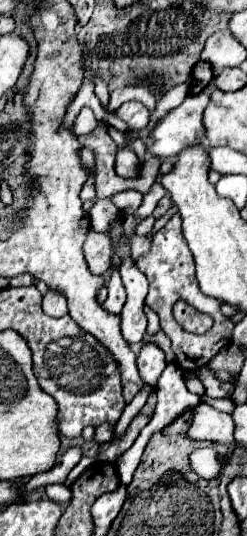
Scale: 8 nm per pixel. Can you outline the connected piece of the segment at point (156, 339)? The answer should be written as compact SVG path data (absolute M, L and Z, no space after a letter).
M159 331L157 334L153 335L153 337L149 334L146 334L143 338L143 343L146 344L150 342L155 343L163 350L166 355L167 364L176 362L176 355L172 350L171 341L163 331Z

